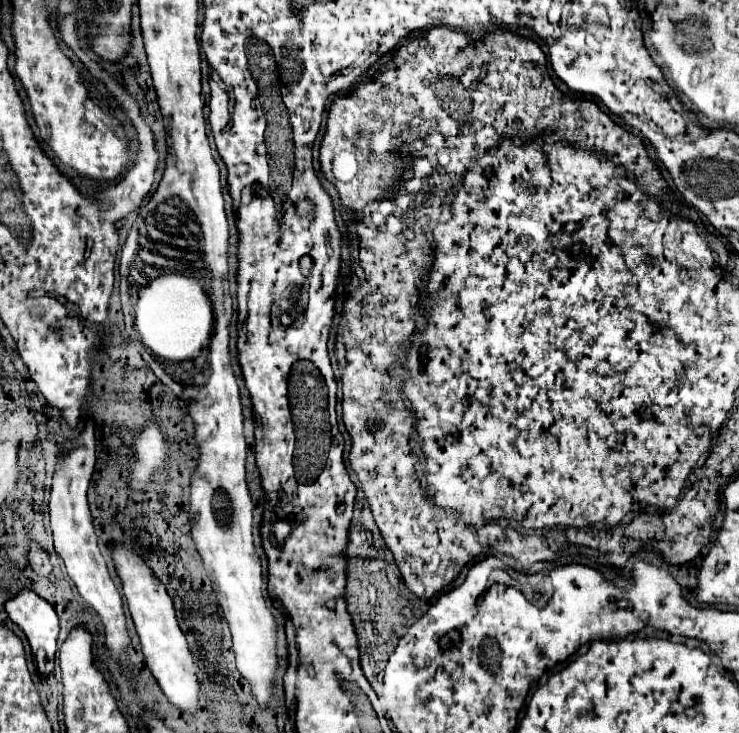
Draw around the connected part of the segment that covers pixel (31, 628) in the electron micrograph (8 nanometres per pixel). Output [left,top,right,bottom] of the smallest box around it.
[6,591,58,657]

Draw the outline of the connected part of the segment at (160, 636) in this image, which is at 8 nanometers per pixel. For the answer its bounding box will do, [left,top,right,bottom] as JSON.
[112,545,200,715]

